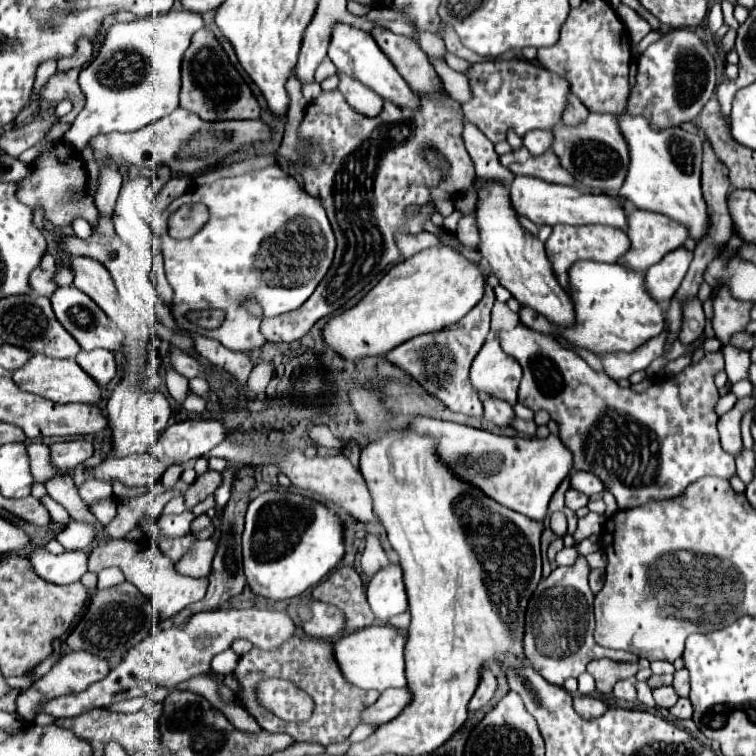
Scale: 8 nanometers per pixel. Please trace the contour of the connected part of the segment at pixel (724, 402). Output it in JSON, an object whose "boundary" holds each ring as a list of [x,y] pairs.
{"boundary":[[[732,392],[720,397],[715,407],[716,414],[719,417],[726,414],[734,407],[736,402],[737,397]]]}

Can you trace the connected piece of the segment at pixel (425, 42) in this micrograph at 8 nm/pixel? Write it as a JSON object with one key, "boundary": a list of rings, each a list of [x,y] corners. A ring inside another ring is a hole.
{"boundary":[[[422,33],[420,39],[418,39],[420,47],[430,55],[430,57],[436,57],[436,59],[444,59],[446,55],[446,47],[444,47],[444,41],[436,35],[430,35],[430,33]]]}

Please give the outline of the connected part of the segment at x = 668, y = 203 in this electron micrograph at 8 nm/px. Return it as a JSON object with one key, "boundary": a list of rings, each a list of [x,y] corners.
{"boundary":[[[628,113],[618,115],[620,119],[620,129],[628,141],[630,147],[630,167],[626,181],[620,189],[620,195],[632,201],[638,209],[646,211],[658,211],[668,215],[670,219],[678,219],[678,223],[686,223],[690,227],[690,237],[694,241],[700,241],[708,229],[710,229],[710,217],[706,211],[706,203],[700,191],[700,165],[702,165],[702,141],[698,135],[692,135],[680,127],[670,127],[662,131],[652,131],[648,121],[644,117],[632,117]]]}

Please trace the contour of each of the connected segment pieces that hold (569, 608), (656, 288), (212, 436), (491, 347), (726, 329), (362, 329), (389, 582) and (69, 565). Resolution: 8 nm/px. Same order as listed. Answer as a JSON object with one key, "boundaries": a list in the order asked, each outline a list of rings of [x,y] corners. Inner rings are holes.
{"boundaries":[[[[578,557],[570,567],[556,567],[550,577],[542,579],[536,587],[528,611],[526,611],[526,635],[524,635],[524,653],[532,667],[550,683],[562,685],[568,677],[578,677],[586,671],[586,665],[594,659],[608,657],[612,661],[638,661],[638,655],[628,651],[604,649],[594,643],[594,593],[588,587],[590,565],[584,557]]],[[[678,247],[678,251],[670,251],[670,255],[662,257],[662,263],[654,263],[654,267],[646,271],[646,289],[658,299],[658,303],[666,303],[674,297],[690,267],[690,261],[692,253]]],[[[186,419],[170,425],[158,439],[158,443],[150,449],[158,457],[158,461],[170,465],[182,465],[196,461],[206,455],[218,443],[222,443],[226,427],[220,421],[202,421],[202,419]]],[[[490,337],[470,367],[470,383],[480,395],[494,395],[516,405],[522,367],[506,355],[498,337]]],[[[722,289],[718,293],[718,297],[714,299],[714,317],[712,317],[712,329],[718,335],[718,339],[722,341],[722,345],[728,343],[728,339],[736,333],[736,331],[744,331],[748,325],[748,313],[752,309],[752,303],[746,301],[738,301],[734,299],[726,289]]],[[[430,247],[394,265],[352,309],[330,317],[322,339],[342,359],[364,359],[392,351],[414,335],[432,333],[458,323],[484,293],[480,265],[450,247]]],[[[386,565],[372,575],[366,587],[368,605],[376,619],[388,621],[390,617],[408,609],[408,597],[404,589],[402,569],[398,565]]],[[[38,547],[32,549],[30,563],[40,577],[62,585],[80,581],[80,577],[88,571],[88,557],[84,551],[64,551],[60,555],[52,555],[44,551],[44,547]]]]}

